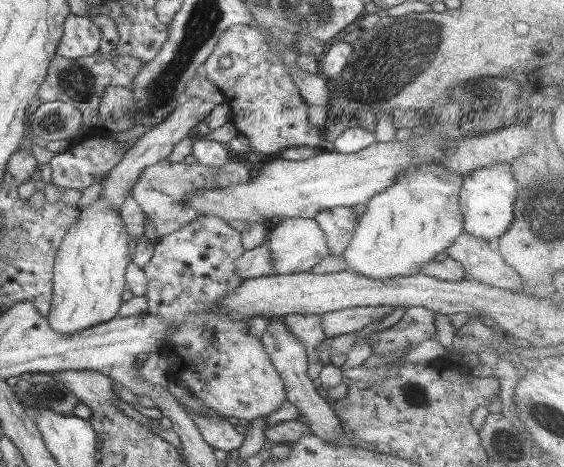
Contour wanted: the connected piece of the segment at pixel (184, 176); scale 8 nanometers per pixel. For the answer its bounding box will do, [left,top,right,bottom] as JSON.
[131,156,249,240]

